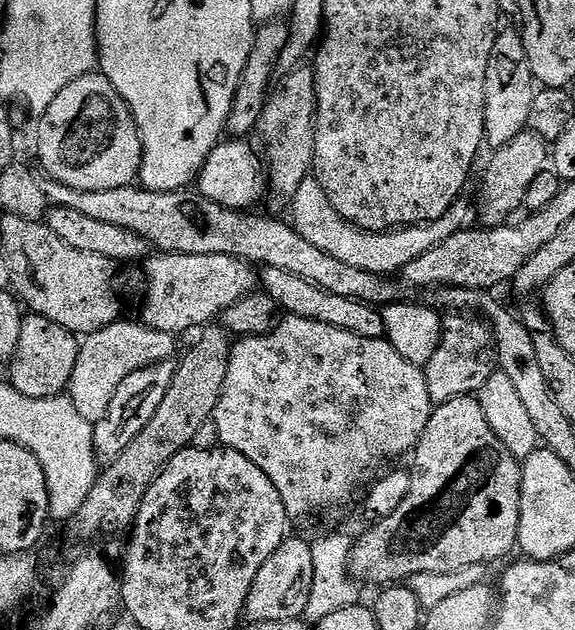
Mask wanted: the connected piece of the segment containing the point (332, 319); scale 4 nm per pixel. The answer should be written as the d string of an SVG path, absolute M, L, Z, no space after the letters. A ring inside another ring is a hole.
M261 268L259 284L263 291L274 300L282 313L315 322L327 322L327 326L335 326L339 330L347 330L351 334L359 334L359 338L379 340L384 337L383 318L374 305L339 298L339 294L327 294L323 290L311 286L311 282L303 282L303 278L295 278L295 274L287 274L287 270Z

